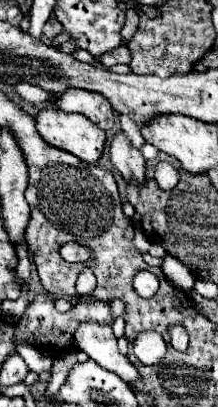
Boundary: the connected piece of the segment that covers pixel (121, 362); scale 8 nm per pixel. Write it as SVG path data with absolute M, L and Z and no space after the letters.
M81 323L75 331L75 345L83 349L89 355L89 359L97 361L103 369L117 373L125 383L139 379L137 369L129 363L125 355L119 353L111 325Z

